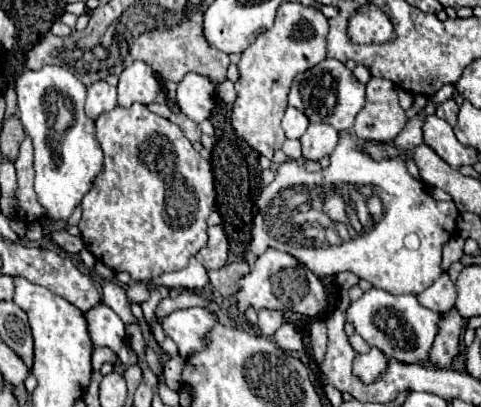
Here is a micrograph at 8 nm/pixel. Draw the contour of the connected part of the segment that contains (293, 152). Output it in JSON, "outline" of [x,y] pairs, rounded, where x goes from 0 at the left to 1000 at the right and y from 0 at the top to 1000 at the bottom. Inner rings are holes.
{"outline":[[[595,344],[590,359],[586,359],[590,378],[603,388],[603,393],[615,393],[615,398],[628,398],[628,373],[624,373],[624,349],[620,344]]]}

